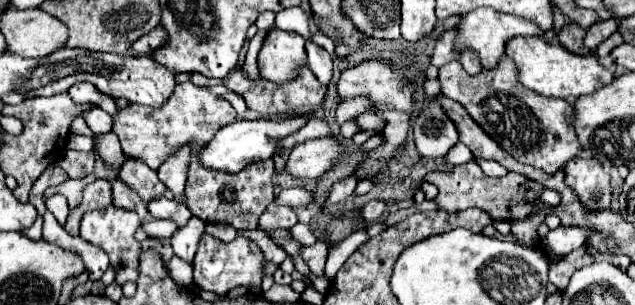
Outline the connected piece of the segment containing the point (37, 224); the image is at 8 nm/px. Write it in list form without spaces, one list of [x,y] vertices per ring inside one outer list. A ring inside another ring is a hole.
[[[38,216],[38,218],[34,220],[34,224],[32,224],[32,226],[22,228],[20,232],[22,232],[26,238],[30,238],[30,240],[40,240],[40,238],[42,238],[42,218]]]

